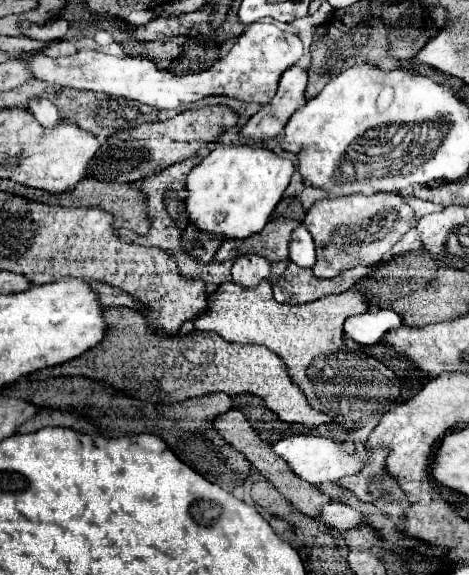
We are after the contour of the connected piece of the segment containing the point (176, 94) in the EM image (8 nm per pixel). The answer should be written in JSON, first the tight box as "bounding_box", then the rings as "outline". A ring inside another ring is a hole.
{"bounding_box":[28,22,302,108],"outline":[[[254,22],[246,26],[244,34],[236,40],[232,50],[220,58],[212,68],[196,74],[174,76],[168,70],[158,70],[146,58],[128,58],[128,56],[108,56],[96,50],[78,50],[72,56],[50,58],[42,52],[28,56],[28,70],[38,80],[50,84],[104,92],[118,98],[138,100],[154,108],[178,108],[182,104],[198,102],[208,96],[228,96],[242,102],[268,104],[278,88],[282,72],[298,62],[302,56],[302,40],[286,30],[280,30],[274,24]]]}

